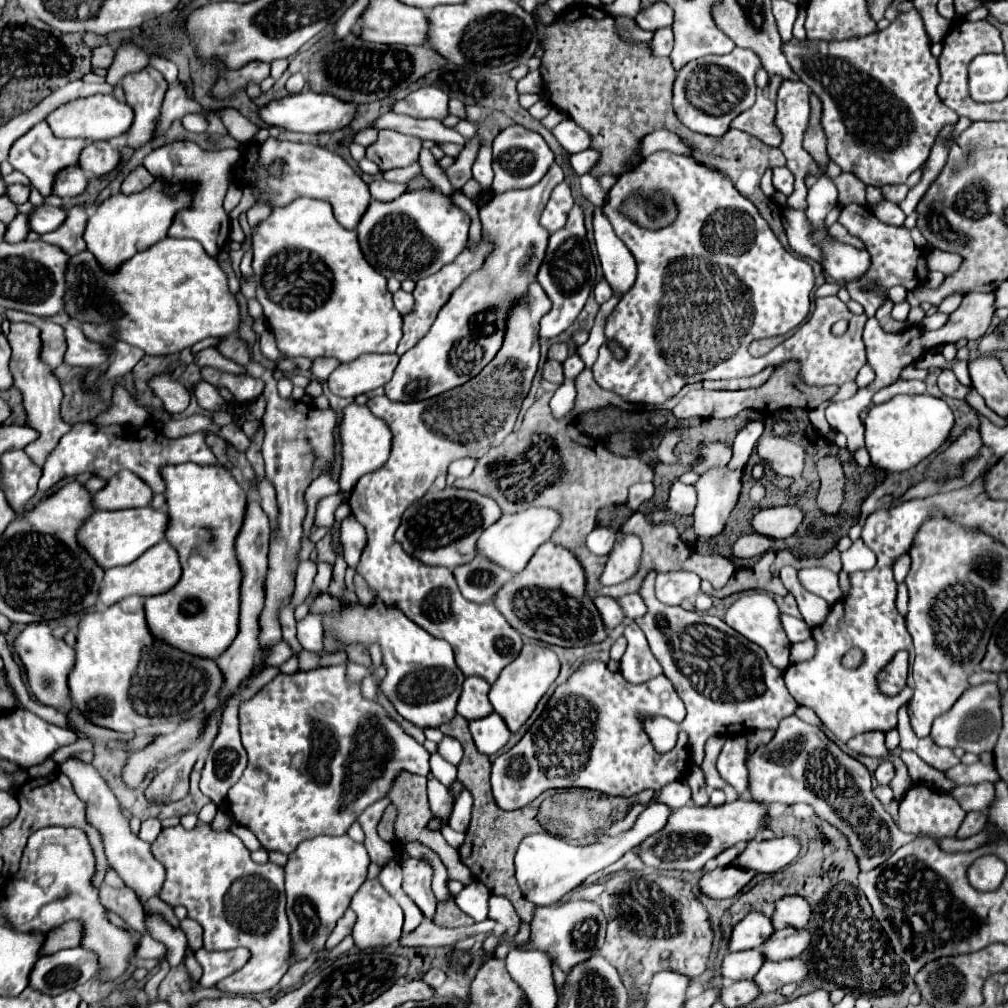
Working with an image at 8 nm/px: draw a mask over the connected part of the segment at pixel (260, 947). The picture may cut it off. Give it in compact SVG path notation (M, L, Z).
M203 822L193 830L185 830L181 824L163 828L151 844L151 852L167 870L159 898L171 908L185 906L189 918L203 926L203 948L231 950L245 946L251 952L247 964L237 974L217 982L217 988L229 994L257 994L277 986L289 968L291 952L283 868L273 862L255 864L251 852L235 834L213 830Z

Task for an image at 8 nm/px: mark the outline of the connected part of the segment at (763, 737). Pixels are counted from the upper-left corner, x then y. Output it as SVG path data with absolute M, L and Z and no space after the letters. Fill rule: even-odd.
M753 730L747 736L747 754L752 754L759 744L765 744L773 738L773 732L771 730Z

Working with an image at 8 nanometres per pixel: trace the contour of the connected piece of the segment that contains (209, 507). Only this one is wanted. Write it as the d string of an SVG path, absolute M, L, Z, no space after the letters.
M177 464L163 468L167 482L167 504L169 504L169 528L165 532L167 542L179 552L183 576L175 588L149 596L145 600L145 614L149 630L173 644L179 650L193 652L195 656L219 658L225 648L235 640L239 630L239 602L241 602L241 564L235 554L235 538L241 530L247 506L247 492L235 482L235 478L223 466L199 466L199 464Z

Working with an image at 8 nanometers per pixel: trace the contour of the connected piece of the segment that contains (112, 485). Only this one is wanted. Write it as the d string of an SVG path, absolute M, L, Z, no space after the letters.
M121 470L117 476L109 478L103 490L93 494L93 504L97 510L123 510L149 506L151 498L151 488L139 476L129 470Z

